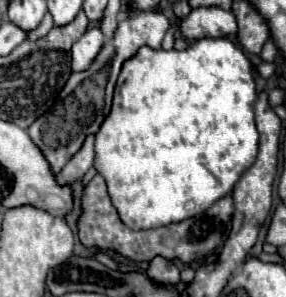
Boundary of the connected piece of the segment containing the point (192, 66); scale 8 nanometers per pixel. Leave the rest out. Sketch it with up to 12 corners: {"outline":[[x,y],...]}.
{"outline":[[229,38],[143,46],[95,134],[133,230],[207,210],[257,158]]}

